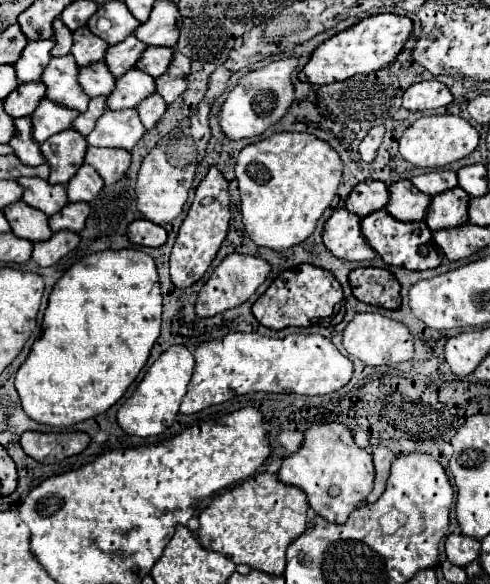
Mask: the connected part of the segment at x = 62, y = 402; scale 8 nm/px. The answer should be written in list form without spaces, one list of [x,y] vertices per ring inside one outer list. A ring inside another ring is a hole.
[[[104,250],[84,256],[56,282],[44,312],[42,336],[32,344],[30,356],[16,374],[16,390],[24,412],[42,424],[72,426],[106,412],[116,404],[144,368],[150,348],[160,336],[162,294],[152,256],[146,252]]]

